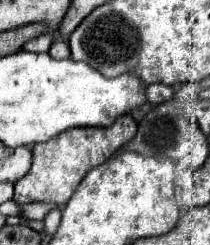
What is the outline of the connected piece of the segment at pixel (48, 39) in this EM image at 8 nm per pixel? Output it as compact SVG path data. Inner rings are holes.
M48 33L48 35L44 35L44 37L38 37L38 39L28 41L28 43L24 45L24 49L30 51L30 53L48 53L48 49L50 49L50 45L52 45L52 39L54 39L54 37Z

